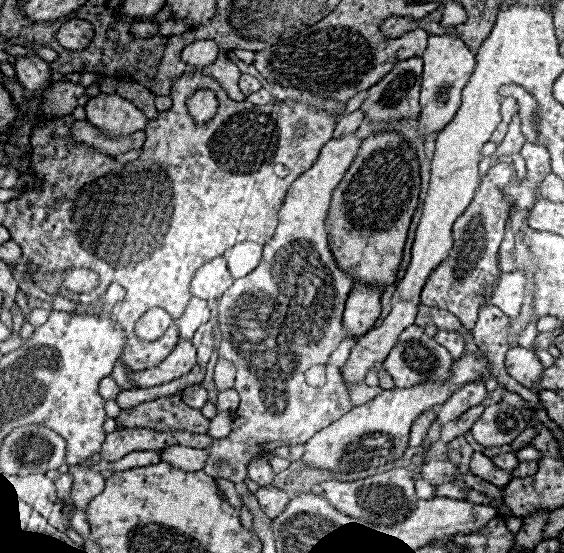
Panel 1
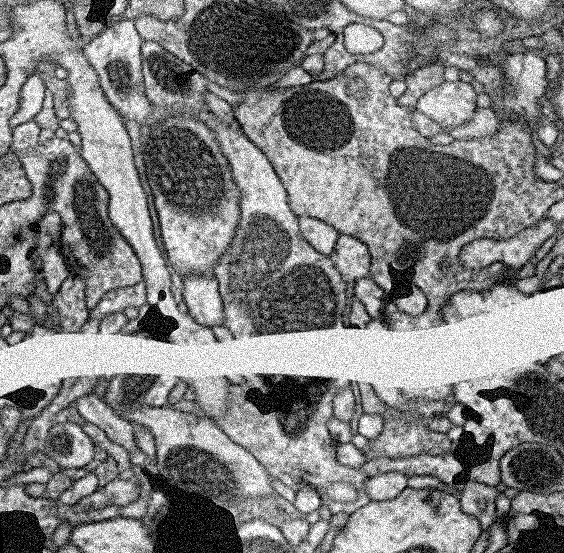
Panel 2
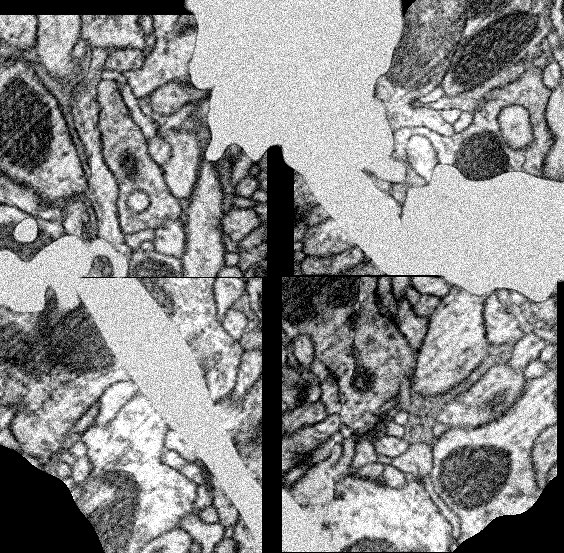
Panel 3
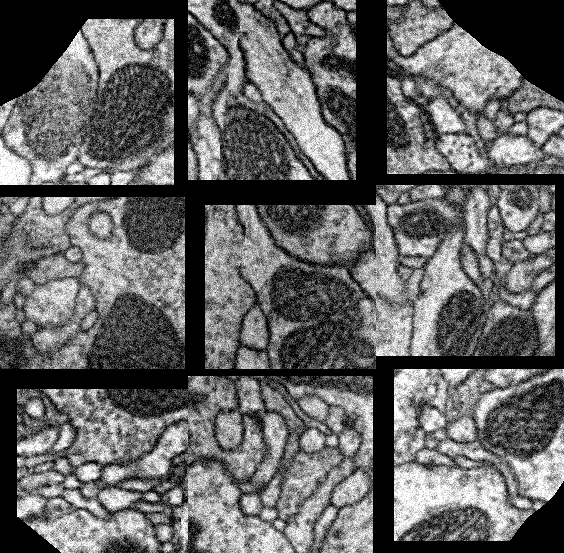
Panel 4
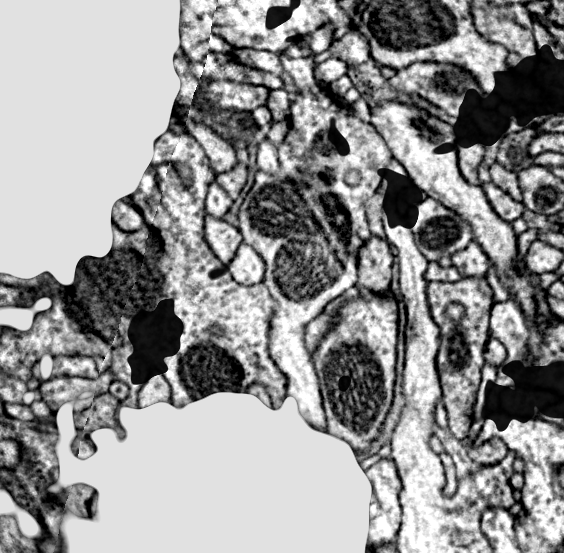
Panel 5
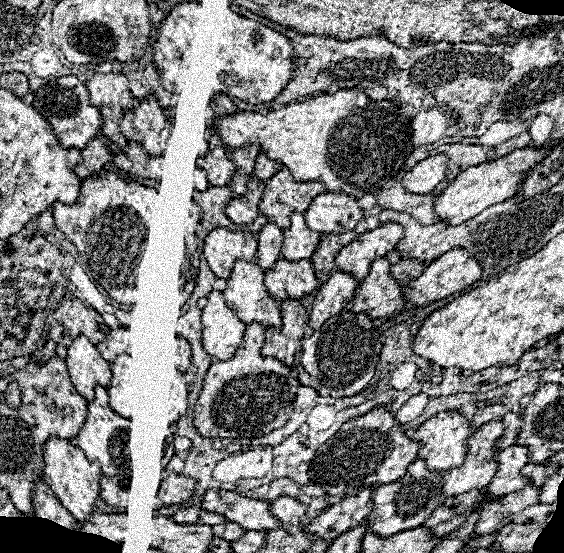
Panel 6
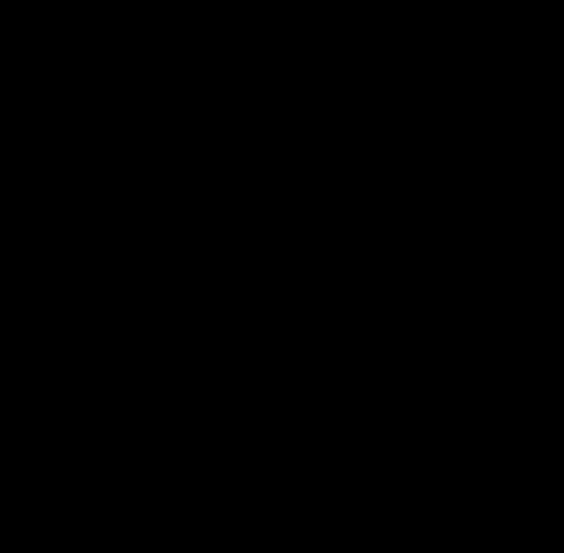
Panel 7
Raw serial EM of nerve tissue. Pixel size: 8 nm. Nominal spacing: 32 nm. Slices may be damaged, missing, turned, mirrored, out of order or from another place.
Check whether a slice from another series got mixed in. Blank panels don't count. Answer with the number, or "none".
6

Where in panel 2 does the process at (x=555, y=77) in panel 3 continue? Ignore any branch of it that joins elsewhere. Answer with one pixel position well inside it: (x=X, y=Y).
(x=222, y=110)

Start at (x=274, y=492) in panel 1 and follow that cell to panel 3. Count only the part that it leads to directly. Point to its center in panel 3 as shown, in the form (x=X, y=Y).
(x=417, y=461)

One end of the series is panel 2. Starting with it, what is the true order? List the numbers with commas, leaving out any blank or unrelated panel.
2, 4, 1, 5, 3

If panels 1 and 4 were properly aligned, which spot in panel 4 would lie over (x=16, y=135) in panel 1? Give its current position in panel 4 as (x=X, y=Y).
(x=24, y=397)

